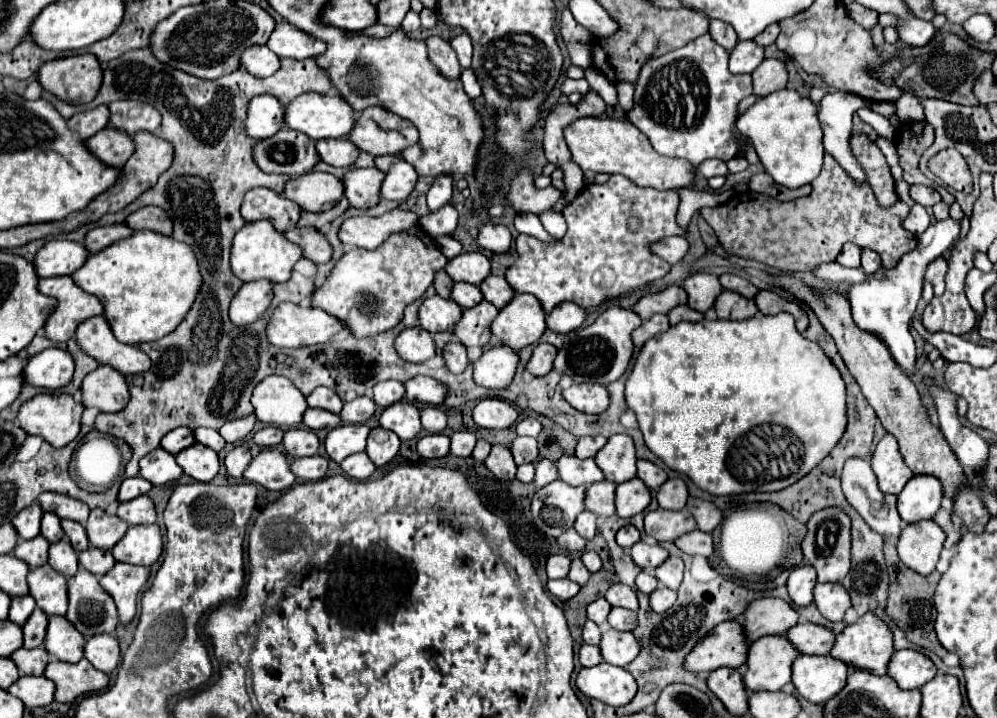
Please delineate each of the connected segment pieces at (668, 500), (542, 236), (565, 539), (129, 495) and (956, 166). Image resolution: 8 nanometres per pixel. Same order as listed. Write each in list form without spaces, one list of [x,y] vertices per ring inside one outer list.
[[[676,477],[676,479],[668,479],[660,489],[658,489],[658,505],[662,509],[672,509],[672,511],[678,511],[678,509],[684,509],[686,507],[686,501],[688,501],[688,489],[686,489],[686,483]]]
[[[516,215],[514,219],[514,227],[518,233],[524,233],[524,235],[530,235],[530,237],[536,237],[540,241],[546,241],[546,243],[554,243],[556,239],[542,227],[540,219],[536,215]]]
[[[568,529],[564,535],[558,537],[558,545],[570,553],[576,553],[576,551],[584,551],[586,541],[574,529]]]
[[[142,477],[124,479],[120,485],[120,491],[118,491],[118,503],[126,503],[138,495],[146,495],[150,489],[152,489],[152,485],[148,485],[148,481],[144,481]]]
[[[944,149],[938,151],[930,161],[928,161],[928,169],[938,175],[948,187],[960,191],[960,193],[970,193],[972,191],[972,177],[970,177],[970,169],[964,161],[964,157],[960,153],[956,153],[956,149]]]

